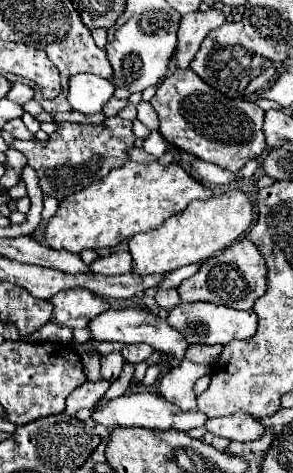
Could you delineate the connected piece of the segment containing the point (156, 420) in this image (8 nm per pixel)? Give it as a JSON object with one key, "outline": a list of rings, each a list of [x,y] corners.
{"outline":[[[138,392],[138,394],[124,394],[124,396],[108,400],[104,406],[92,410],[92,420],[96,424],[106,426],[108,430],[114,430],[114,428],[150,428],[150,430],[160,430],[160,432],[162,430],[188,432],[190,428],[204,426],[208,418],[198,410],[192,414],[182,414],[182,410],[178,410],[178,406],[174,406],[172,402],[168,402],[160,394]]]}

